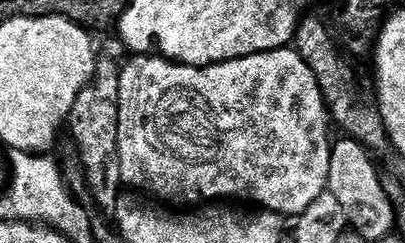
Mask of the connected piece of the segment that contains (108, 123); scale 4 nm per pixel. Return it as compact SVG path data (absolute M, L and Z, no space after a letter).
M102 57L93 73L93 81L79 92L67 119L67 130L73 133L77 145L76 157L85 174L87 194L103 209L116 211L117 199L123 193L121 169L119 168L119 80L122 67L111 59Z

